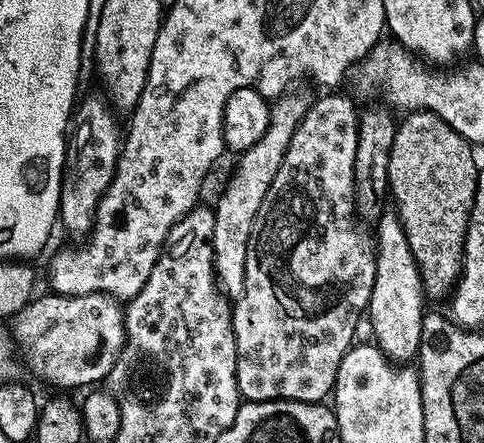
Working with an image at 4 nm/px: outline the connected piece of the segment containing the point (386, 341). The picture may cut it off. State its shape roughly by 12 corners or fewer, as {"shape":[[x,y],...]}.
{"shape":[[397,212],[376,222],[372,340],[417,357],[422,276]]}

